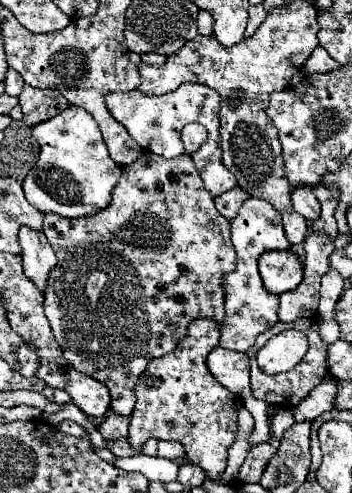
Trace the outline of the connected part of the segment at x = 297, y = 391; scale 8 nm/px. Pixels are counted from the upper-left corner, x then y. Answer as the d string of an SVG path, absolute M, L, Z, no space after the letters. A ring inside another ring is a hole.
M297 318L295 322L291 322L291 324L283 324L283 322L277 322L273 328L269 328L265 334L261 334L261 336L257 336L257 340L255 340L255 344L253 344L253 348L249 348L249 358L251 358L251 388L253 388L253 396L255 398L259 398L259 400L265 400L267 404L273 404L273 406L297 406L301 400L305 400L305 396L309 396L309 392L317 386L317 384L321 384L323 382L323 378L327 376L327 344L321 340L321 336L319 336L319 322L315 320L315 318ZM289 328L293 328L293 330L301 330L303 334L307 334L307 338L309 338L309 350L307 350L307 354L303 356L303 360L295 366L295 368L291 368L291 370L287 370L287 372L281 372L281 374L263 374L261 370L259 370L259 366L257 366L257 360L255 360L255 354L257 354L257 350L271 338L271 336L275 336L275 334L279 334L279 332L283 332L283 330L289 330Z

